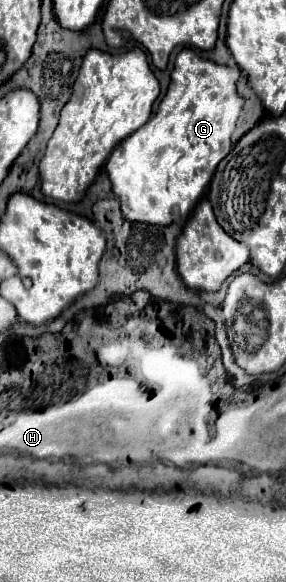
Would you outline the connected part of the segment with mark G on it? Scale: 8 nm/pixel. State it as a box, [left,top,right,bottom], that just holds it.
[106,48,244,224]

